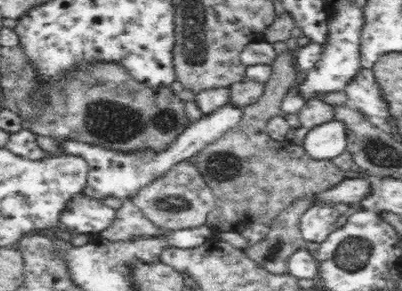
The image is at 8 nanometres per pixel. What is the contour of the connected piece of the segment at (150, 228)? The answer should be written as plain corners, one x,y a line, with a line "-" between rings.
132,196
122,197
122,206
115,209
112,223
100,231
100,237
118,241
118,239
130,239
136,235
153,234
155,225
138,209

